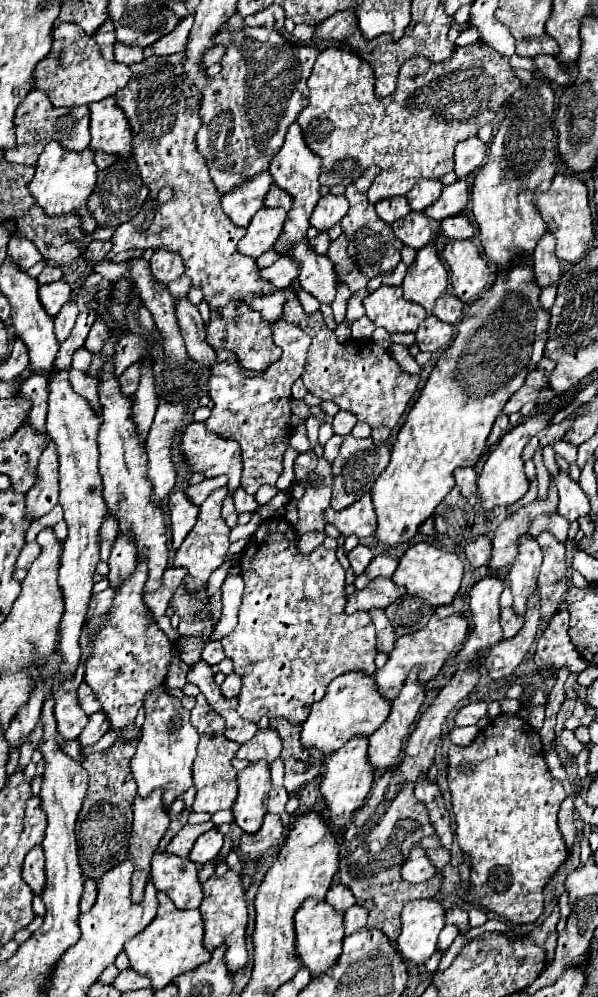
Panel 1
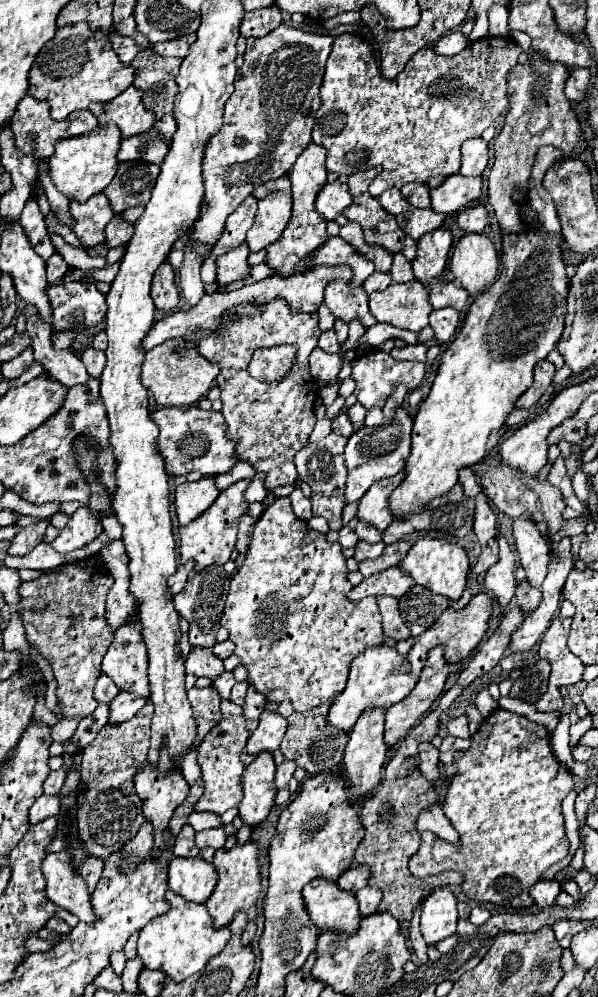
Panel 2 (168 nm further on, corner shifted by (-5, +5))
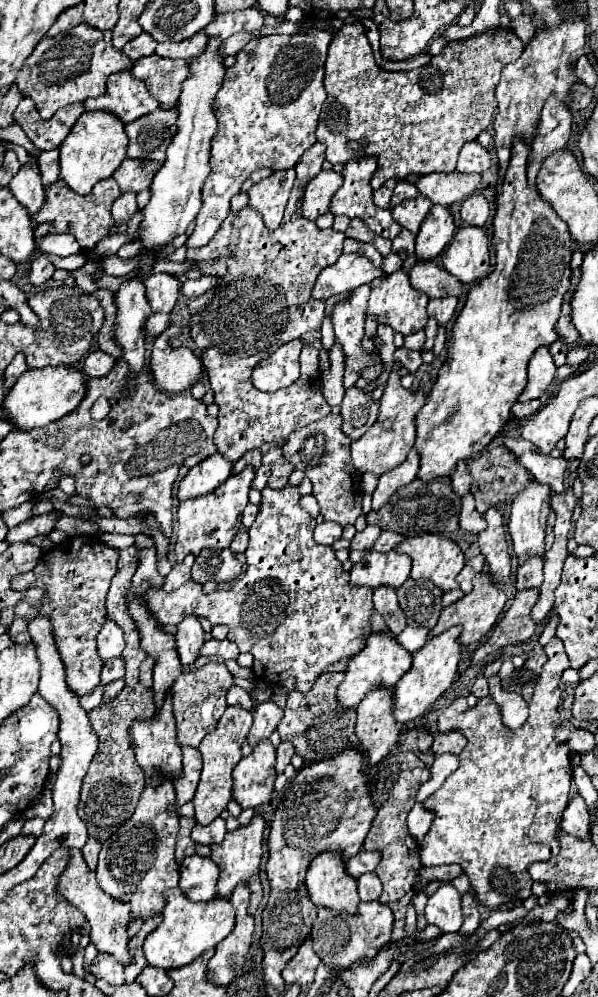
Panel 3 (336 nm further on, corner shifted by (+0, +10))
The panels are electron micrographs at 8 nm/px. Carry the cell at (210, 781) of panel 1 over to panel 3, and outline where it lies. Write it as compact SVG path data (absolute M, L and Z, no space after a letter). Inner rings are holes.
M226 707L224 715L220 717L216 731L206 735L206 739L202 739L198 751L202 755L202 775L200 775L200 783L194 795L194 807L196 807L196 821L200 825L208 825L210 821L214 821L228 805L228 801L232 799L232 769L236 767L236 763L240 761L240 747L250 731L252 725L252 713L242 709L242 707Z

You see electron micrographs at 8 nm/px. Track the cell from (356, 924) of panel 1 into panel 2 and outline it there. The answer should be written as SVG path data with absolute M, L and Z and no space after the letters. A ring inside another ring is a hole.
M365 886L363 890L359 890L359 892L357 892L357 900L359 900L361 916L375 914L377 908L379 908L381 896L383 896L383 894L379 892L379 888L373 888L373 886Z

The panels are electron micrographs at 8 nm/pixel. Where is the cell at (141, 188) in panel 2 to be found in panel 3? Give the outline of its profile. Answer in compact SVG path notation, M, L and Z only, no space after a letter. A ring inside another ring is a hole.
M124 159L112 177L120 185L122 193L138 193L150 187L152 177L160 169L160 165L162 163L148 159Z

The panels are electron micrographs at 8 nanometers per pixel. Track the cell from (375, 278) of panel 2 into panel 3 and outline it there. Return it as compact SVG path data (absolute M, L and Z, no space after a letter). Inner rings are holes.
M390 253L388 257L384 257L384 263L382 263L382 271L384 271L386 275L390 275L390 273L398 271L400 267L402 267L402 257L400 257L400 255L396 255L396 253Z

